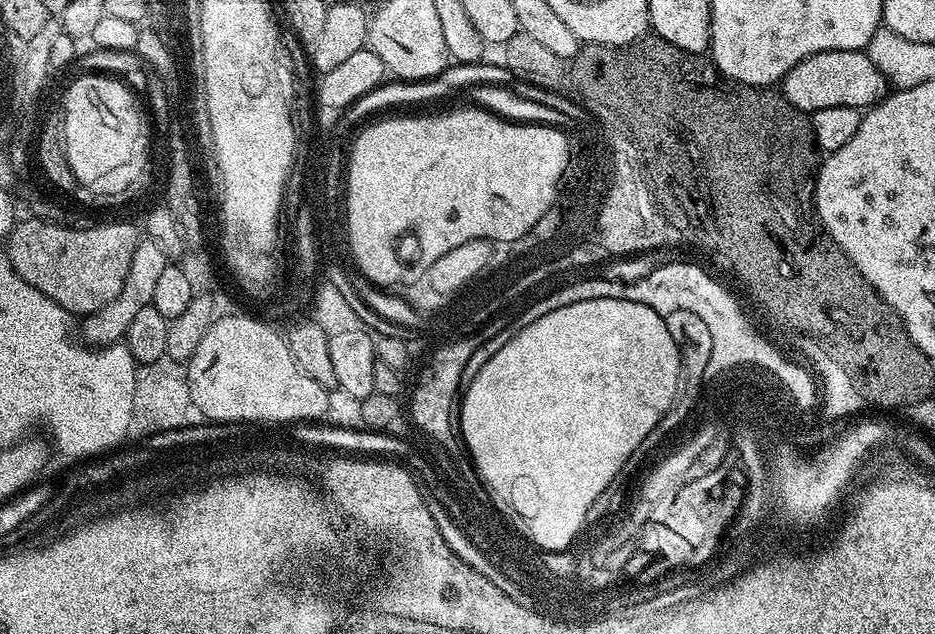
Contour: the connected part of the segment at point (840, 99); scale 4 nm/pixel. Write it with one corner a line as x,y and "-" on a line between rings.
830,50
819,52
794,66
785,74
782,91
798,111
811,114
827,107
854,107
867,110
879,104
890,91
890,85
882,70
874,66
867,51

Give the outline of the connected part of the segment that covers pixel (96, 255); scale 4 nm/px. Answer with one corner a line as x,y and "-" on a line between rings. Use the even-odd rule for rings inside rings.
21,219
8,235
8,257
16,273
34,290
46,294
46,298
58,302
76,318
91,316
122,294
138,243
137,225
63,228
65,225
60,222
27,219

